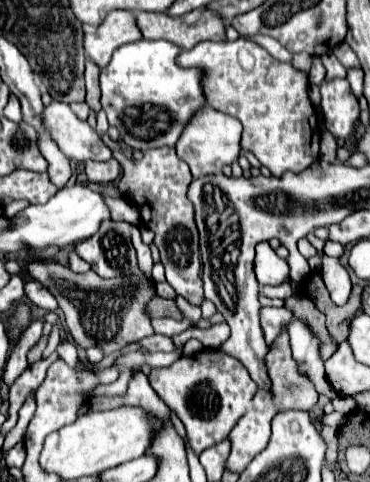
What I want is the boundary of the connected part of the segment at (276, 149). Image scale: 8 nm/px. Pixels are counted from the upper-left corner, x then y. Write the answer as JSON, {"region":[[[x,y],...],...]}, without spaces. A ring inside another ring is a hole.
{"region":[[[236,39],[228,43],[200,43],[190,51],[182,51],[176,57],[180,67],[194,67],[202,71],[202,93],[206,97],[206,105],[216,111],[228,113],[242,123],[242,149],[252,151],[258,161],[270,169],[272,175],[282,175],[284,171],[304,171],[310,167],[320,155],[320,123],[316,111],[308,97],[308,73],[294,69],[290,63],[276,61],[266,49],[252,41]]]}

